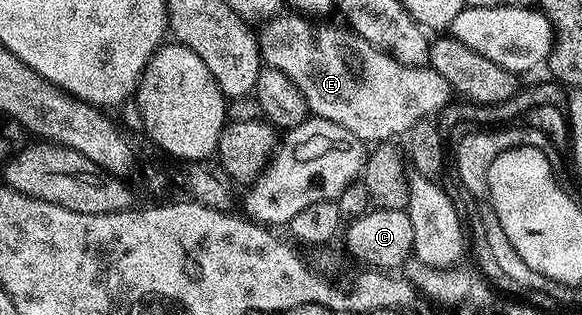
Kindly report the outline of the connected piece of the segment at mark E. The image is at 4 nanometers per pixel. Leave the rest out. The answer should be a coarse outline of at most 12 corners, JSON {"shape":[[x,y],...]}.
{"shape":[[307,16],[258,29],[267,68],[311,116],[365,143],[439,114],[454,90],[347,27]]}

